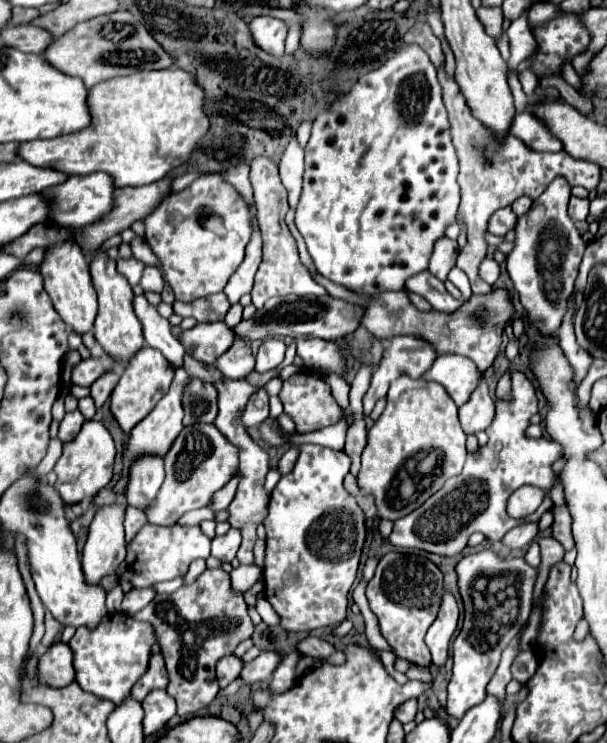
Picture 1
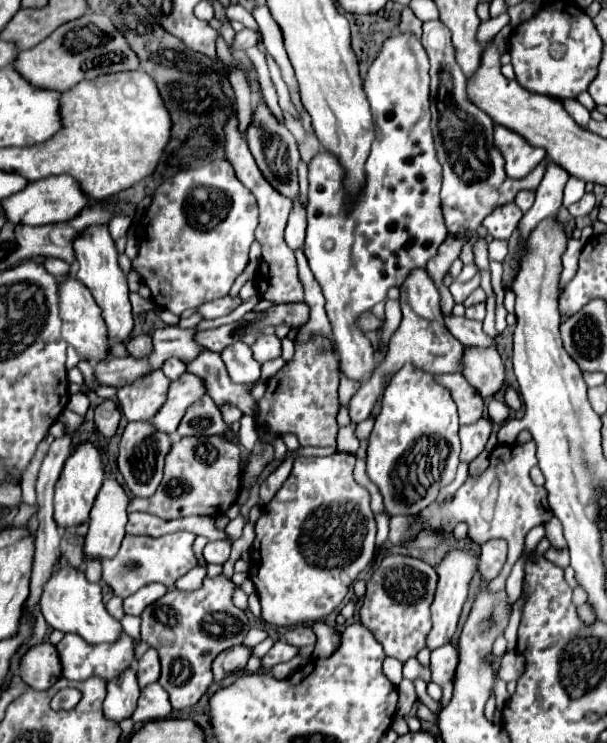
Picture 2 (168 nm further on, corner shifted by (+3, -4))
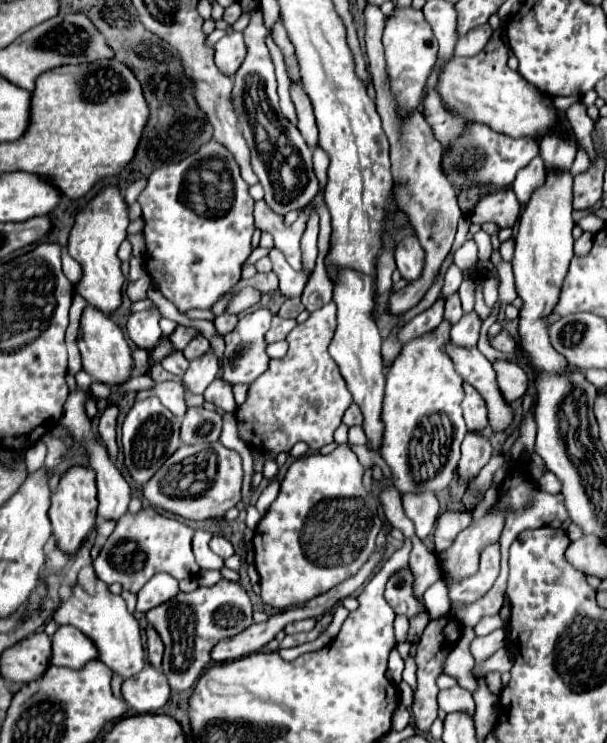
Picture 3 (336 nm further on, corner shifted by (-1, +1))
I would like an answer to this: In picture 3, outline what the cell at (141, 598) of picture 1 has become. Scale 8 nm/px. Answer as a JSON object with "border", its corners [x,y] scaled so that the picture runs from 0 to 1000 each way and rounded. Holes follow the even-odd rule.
{"border":[[[262,773],[255,778],[249,778],[226,799],[226,824],[242,824],[245,818],[255,818],[275,808],[282,808],[282,802],[288,802],[295,797],[292,781],[285,775],[275,773]]]}

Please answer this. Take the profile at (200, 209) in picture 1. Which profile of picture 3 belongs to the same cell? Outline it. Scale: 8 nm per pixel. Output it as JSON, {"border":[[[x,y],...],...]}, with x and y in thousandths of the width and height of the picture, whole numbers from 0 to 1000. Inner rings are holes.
{"border":[[[348,188],[321,210],[308,210],[295,221],[275,221],[245,237],[239,256],[226,269],[236,280],[236,318],[239,318],[237,355],[242,369],[252,374],[255,385],[269,398],[292,412],[295,420],[311,415],[348,415],[377,388],[384,388],[397,374],[397,358],[410,347],[417,331],[414,320],[417,304],[417,275],[410,261],[410,248],[397,240],[394,223],[387,221],[381,205],[361,191]]]}

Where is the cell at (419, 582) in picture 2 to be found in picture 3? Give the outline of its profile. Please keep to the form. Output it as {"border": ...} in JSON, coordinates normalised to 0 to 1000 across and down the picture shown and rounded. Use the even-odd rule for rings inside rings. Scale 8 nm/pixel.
{"border":[[[674,762],[661,764],[657,770],[651,770],[641,778],[638,791],[634,791],[634,808],[641,810],[641,816],[647,818],[651,826],[680,832],[680,829],[700,824],[697,810],[684,805],[680,783],[684,783],[684,775],[680,775]]]}

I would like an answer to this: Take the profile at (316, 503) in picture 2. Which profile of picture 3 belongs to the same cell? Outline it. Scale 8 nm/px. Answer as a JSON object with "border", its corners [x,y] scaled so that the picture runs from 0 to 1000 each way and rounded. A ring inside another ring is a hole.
{"border":[[[562,598],[545,611],[502,611],[489,616],[470,643],[463,646],[460,668],[443,681],[440,692],[420,711],[417,743],[420,764],[427,770],[430,805],[440,816],[456,821],[473,821],[486,816],[502,816],[519,802],[529,802],[582,775],[618,743],[618,724],[628,713],[628,697],[621,676],[608,668],[598,654],[601,630],[591,624],[588,614],[572,598]]]}

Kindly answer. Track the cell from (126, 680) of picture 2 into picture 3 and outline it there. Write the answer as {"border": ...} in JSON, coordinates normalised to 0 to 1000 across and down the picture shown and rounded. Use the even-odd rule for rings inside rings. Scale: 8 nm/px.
{"border":[[[160,781],[160,799],[143,802],[143,797],[124,786],[120,799],[97,813],[97,818],[87,826],[87,834],[97,843],[117,840],[140,851],[157,869],[163,872],[163,888],[173,891],[189,907],[196,907],[203,915],[213,915],[226,910],[236,896],[239,896],[239,878],[232,869],[232,853],[229,853],[229,840],[219,832],[219,826],[209,824],[206,808],[199,802],[189,802],[180,797],[180,789]]]}

